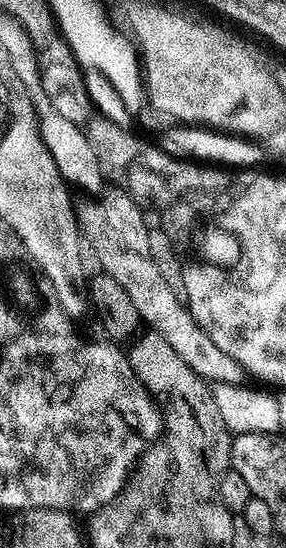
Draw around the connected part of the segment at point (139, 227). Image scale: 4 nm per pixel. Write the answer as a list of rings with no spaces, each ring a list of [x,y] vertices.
[[[122,187],[109,188],[77,204],[77,219],[82,235],[90,251],[91,248],[95,251],[103,267],[100,269],[128,292],[133,306],[137,306],[140,321],[148,329],[159,332],[161,338],[165,338],[165,342],[169,342],[169,346],[173,346],[173,350],[177,350],[177,354],[189,362],[189,366],[201,379],[215,384],[243,384],[245,373],[240,364],[233,362],[225,350],[213,346],[213,338],[201,330],[180,293],[174,292],[169,282],[165,282],[149,250],[149,224],[143,221],[144,209]]]

